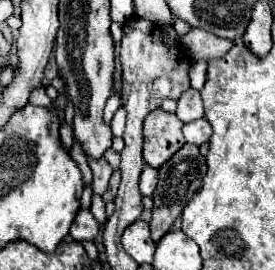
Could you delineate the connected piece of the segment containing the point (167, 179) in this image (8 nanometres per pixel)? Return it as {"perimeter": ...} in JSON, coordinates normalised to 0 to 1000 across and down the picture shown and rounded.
{"perimeter":[[[669,533],[662,556],[647,556],[647,570],[633,570],[618,585],[618,600],[604,600],[604,615],[589,615],[575,637],[582,637],[575,644],[575,689],[567,689],[567,711],[553,726],[553,741],[560,741],[553,785],[560,793],[553,793],[553,815],[545,815],[545,852],[553,852],[560,896],[575,896],[596,867],[618,859],[625,830],[662,793],[676,748],[691,748],[691,733],[727,696],[727,674],[749,644],[749,585],[727,570],[727,556],[713,541]]]}

